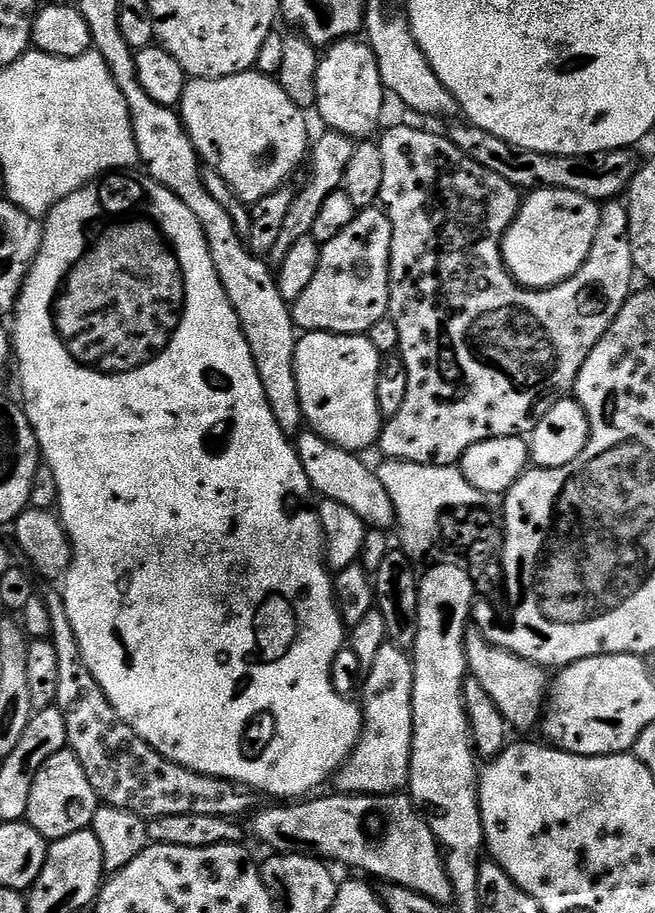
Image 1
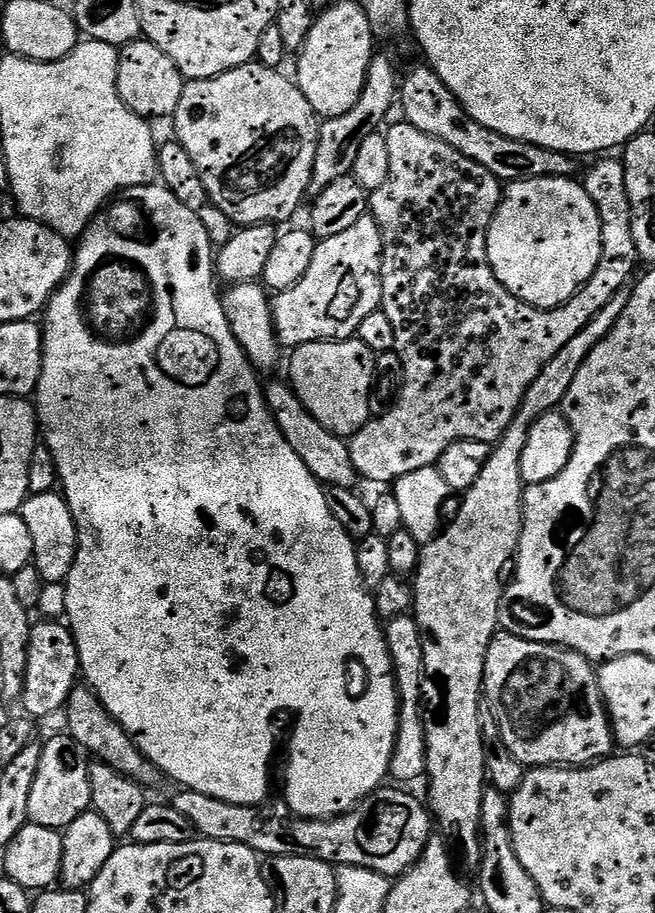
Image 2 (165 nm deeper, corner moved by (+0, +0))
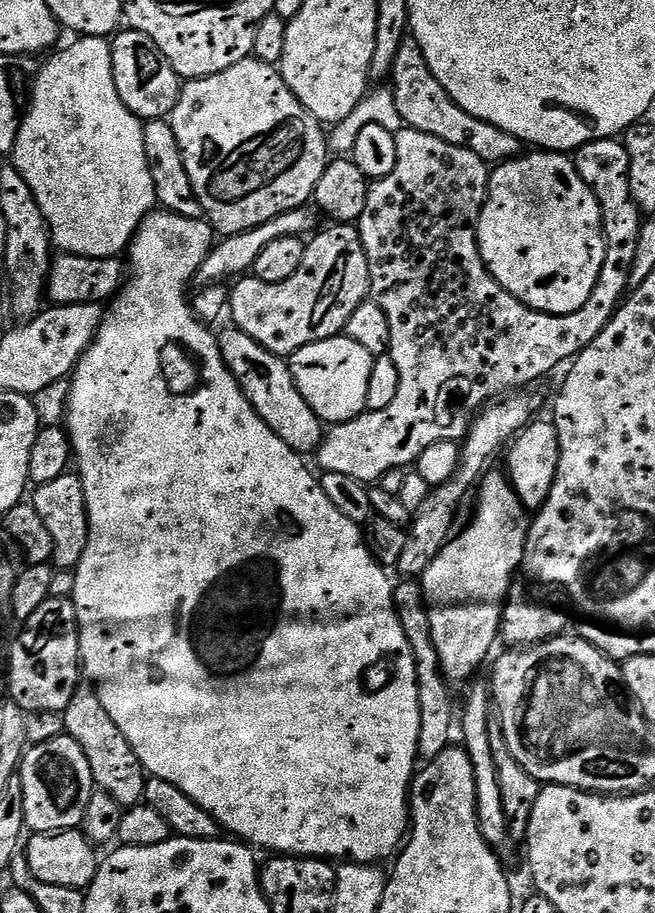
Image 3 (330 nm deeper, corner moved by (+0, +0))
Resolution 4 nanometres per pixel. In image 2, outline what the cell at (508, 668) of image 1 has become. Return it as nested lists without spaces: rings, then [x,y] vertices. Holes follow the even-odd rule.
[[[507,630],[497,631],[484,659],[482,696],[486,701],[487,711],[488,708],[492,711],[491,719],[498,726],[500,740],[506,750],[510,750],[510,754],[514,754],[514,758],[529,769],[587,766],[613,755],[612,721],[608,718],[608,709],[604,706],[596,673],[593,661],[569,648],[530,642]]]

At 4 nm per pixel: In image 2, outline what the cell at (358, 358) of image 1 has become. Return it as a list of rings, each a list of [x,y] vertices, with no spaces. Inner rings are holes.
[[[323,340],[303,344],[291,353],[287,379],[305,410],[335,436],[351,438],[372,416],[370,390],[376,377],[376,356],[361,340]]]

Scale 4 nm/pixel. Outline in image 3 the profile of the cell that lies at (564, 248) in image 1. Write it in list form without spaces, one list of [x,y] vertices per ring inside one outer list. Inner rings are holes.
[[[547,150],[529,153],[529,156],[515,156],[491,169],[488,194],[476,223],[480,256],[489,274],[526,306],[551,316],[574,314],[574,310],[586,306],[586,298],[590,298],[598,274],[602,274],[602,262],[606,258],[602,210],[592,187],[582,182],[571,155]]]

